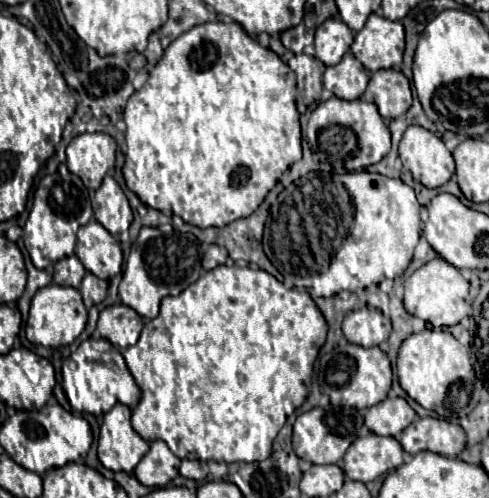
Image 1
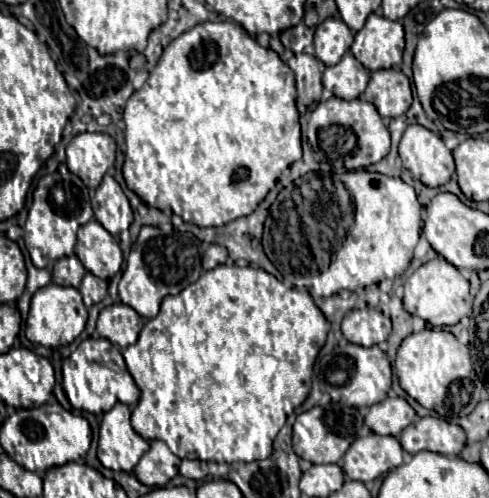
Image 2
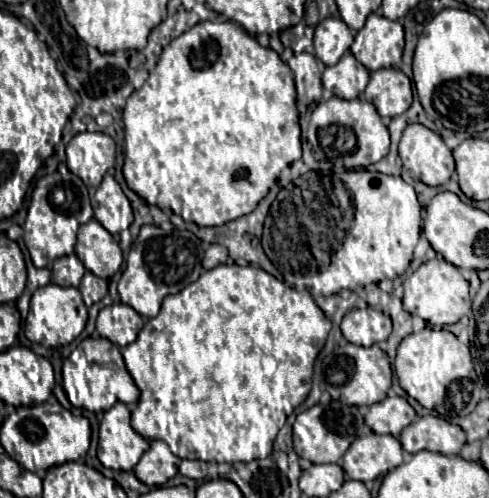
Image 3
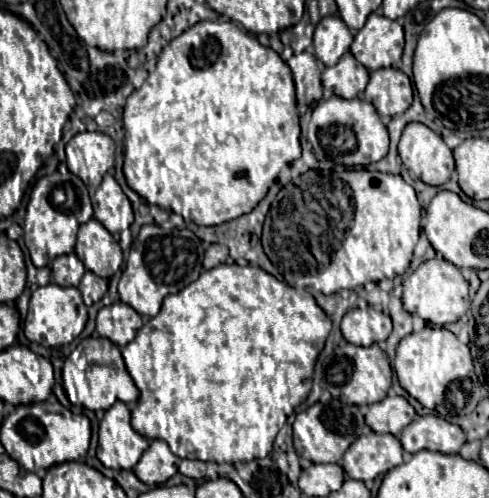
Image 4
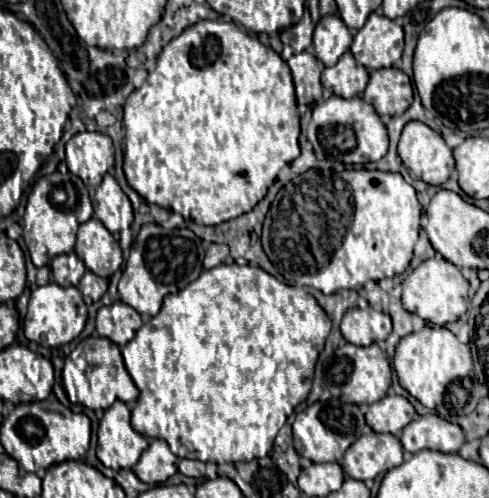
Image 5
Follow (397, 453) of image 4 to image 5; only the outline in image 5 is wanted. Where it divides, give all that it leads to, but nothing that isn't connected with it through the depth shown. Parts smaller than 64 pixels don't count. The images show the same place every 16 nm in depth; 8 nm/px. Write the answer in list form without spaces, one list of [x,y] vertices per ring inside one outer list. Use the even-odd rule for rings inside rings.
[[[364,434],[360,436],[344,454],[342,468],[344,472],[354,480],[374,480],[378,474],[388,472],[390,468],[396,468],[402,464],[402,444],[392,434]]]

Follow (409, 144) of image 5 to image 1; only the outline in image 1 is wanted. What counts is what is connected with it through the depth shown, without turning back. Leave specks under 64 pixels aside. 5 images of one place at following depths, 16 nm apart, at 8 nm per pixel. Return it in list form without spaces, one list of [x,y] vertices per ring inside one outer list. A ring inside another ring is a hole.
[[[410,126],[400,142],[402,166],[426,188],[444,186],[454,174],[454,160],[444,142],[426,128]]]

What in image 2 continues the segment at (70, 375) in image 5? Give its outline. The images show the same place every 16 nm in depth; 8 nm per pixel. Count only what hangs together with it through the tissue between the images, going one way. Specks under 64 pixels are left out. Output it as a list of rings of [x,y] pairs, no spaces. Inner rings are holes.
[[[88,338],[84,340],[62,365],[62,386],[74,409],[92,414],[104,414],[116,402],[122,404],[138,404],[140,388],[132,380],[126,362],[120,350],[104,338]]]

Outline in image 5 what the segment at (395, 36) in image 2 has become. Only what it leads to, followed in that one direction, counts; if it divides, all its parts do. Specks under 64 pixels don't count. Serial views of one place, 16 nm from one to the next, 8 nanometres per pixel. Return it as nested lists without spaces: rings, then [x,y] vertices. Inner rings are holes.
[[[372,12],[354,36],[350,52],[356,60],[370,68],[388,68],[394,66],[402,58],[404,50],[404,30],[396,20],[388,20],[382,14]]]

